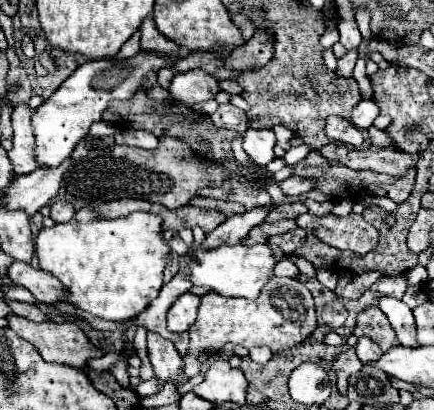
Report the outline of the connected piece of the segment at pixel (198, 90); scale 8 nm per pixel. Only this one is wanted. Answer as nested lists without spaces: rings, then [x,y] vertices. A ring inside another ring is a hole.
[[[203,69],[177,73],[171,81],[171,87],[169,87],[171,99],[181,101],[185,105],[195,105],[195,103],[215,99],[215,95],[219,91],[221,91],[219,81]]]

